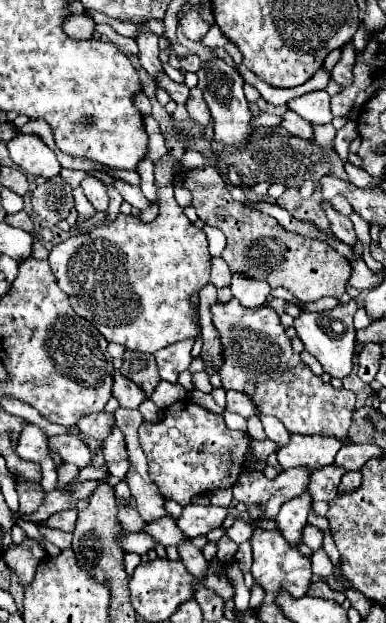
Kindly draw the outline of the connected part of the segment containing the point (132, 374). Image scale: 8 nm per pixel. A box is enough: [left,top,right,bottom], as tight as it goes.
[120,351,160,399]

